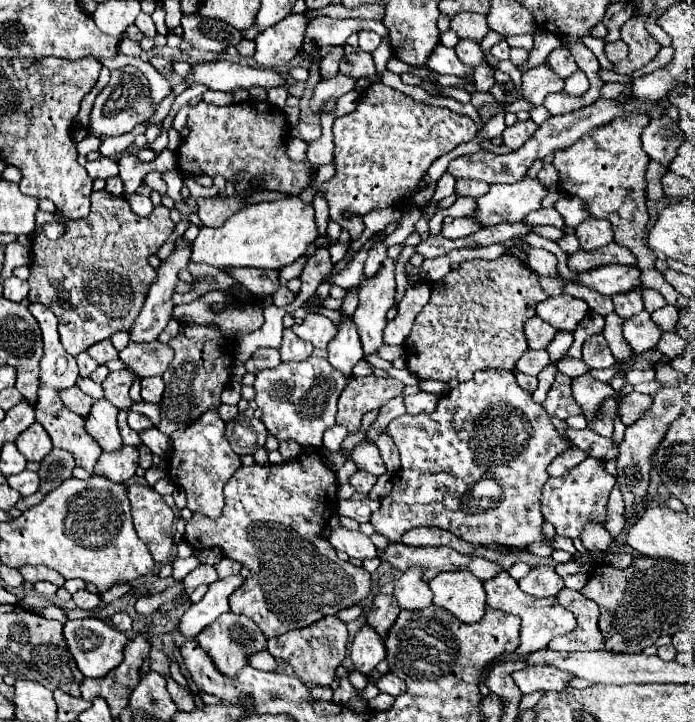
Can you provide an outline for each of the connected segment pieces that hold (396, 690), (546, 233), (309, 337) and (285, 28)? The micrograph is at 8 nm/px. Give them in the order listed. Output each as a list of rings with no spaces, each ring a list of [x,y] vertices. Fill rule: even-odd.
[[[386,673],[386,675],[382,675],[378,681],[376,681],[376,687],[380,689],[380,693],[388,693],[388,695],[400,695],[400,693],[404,693],[404,689],[406,689],[406,685],[404,685],[404,681],[400,679],[400,677],[396,677],[394,673]]]
[[[535,226],[532,228],[531,232],[543,236],[546,239],[551,239],[557,242],[564,235],[563,230],[552,227],[552,226]]]
[[[306,315],[306,321],[302,325],[296,325],[294,331],[304,341],[310,341],[316,349],[326,349],[328,341],[336,337],[338,327],[324,315]]]
[[[292,13],[272,29],[260,33],[254,39],[256,63],[268,69],[280,69],[288,65],[302,49],[302,39],[308,23],[310,19],[306,17],[306,13]]]

